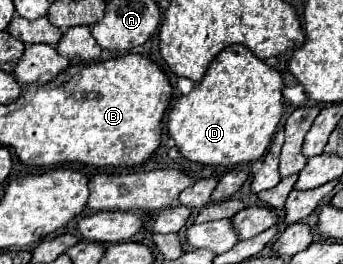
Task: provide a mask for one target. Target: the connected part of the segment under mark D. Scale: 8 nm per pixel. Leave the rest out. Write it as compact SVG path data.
M229 45L211 61L209 69L205 71L205 77L199 83L195 83L191 93L183 95L173 105L167 117L167 131L175 139L179 153L189 161L225 168L241 163L253 163L263 157L281 121L283 115L281 87L283 87L283 79L277 71L273 71L269 65L257 59L247 47Z

